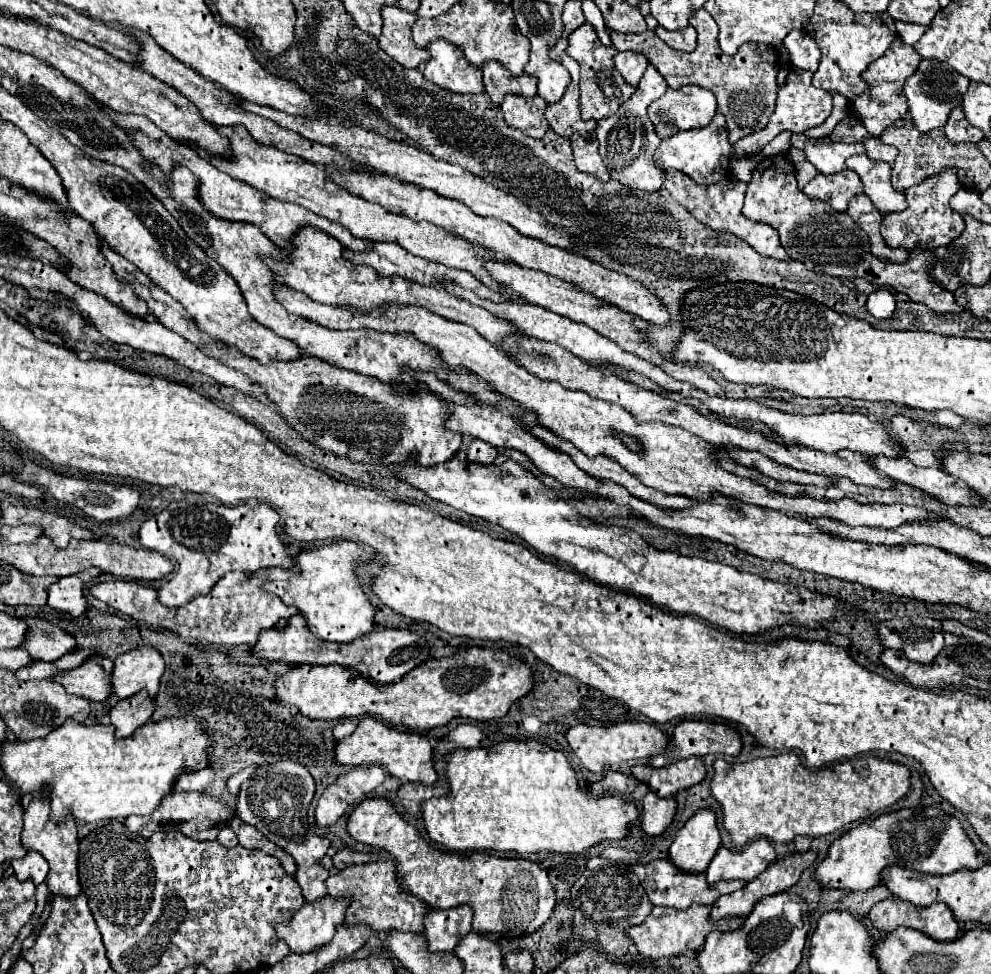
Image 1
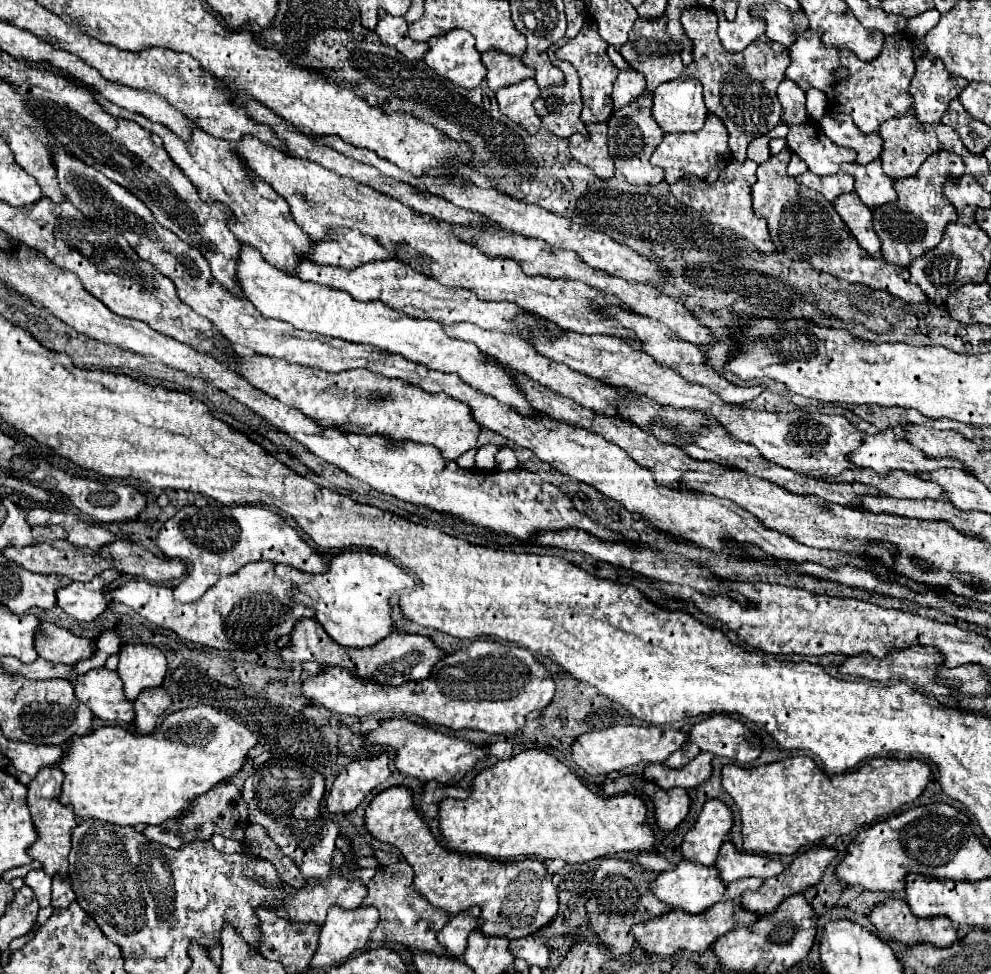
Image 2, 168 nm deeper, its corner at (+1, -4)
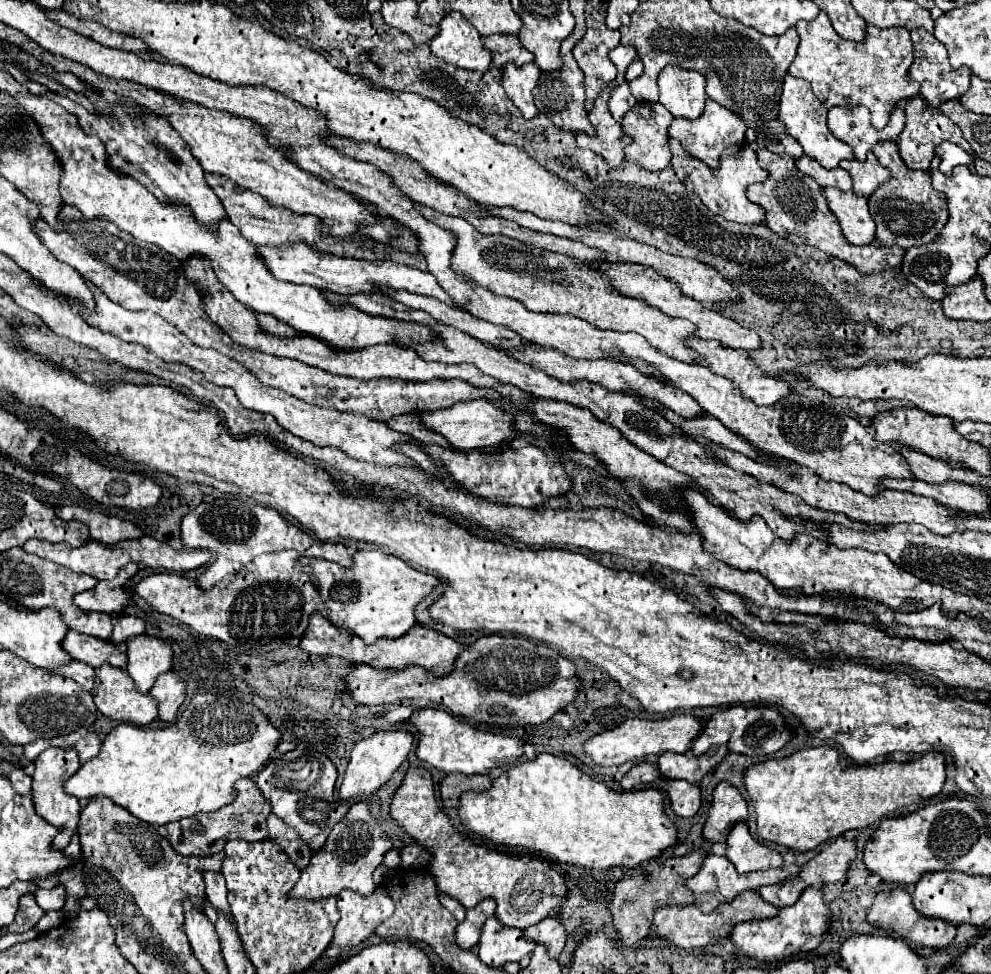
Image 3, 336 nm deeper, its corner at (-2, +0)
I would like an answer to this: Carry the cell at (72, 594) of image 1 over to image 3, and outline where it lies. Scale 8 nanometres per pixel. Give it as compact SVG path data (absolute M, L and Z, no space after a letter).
M126 564L114 580L100 580L96 588L86 590L74 596L74 604L84 612L106 612L120 614L126 604L132 600L132 594L126 590L126 582L138 572L138 564Z

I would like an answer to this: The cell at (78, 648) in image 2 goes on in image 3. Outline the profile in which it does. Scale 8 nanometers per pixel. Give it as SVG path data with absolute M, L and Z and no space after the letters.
M70 630L68 636L62 642L64 650L70 652L70 656L74 660L86 662L92 668L100 668L104 664L116 666L116 668L124 668L126 666L126 654L122 654L112 642L88 636L88 634L80 634Z

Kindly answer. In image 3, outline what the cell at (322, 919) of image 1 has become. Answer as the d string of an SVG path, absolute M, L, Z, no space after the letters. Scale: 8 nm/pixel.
M360 800L352 804L346 816L330 830L326 844L312 854L310 864L302 870L302 876L290 890L290 896L304 900L322 900L340 894L344 888L368 896L376 888L372 882L372 872L382 864L388 850L392 850L392 840L380 828L380 822L372 816L368 800Z

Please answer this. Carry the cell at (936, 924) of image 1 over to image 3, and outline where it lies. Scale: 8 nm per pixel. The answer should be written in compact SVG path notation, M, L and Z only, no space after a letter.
M894 888L894 890L888 890L888 892L876 894L874 904L868 908L866 920L868 920L872 926L882 928L882 930L886 930L888 934L892 934L892 936L896 936L896 938L902 938L902 940L908 940L910 944L916 944L916 946L944 948L944 946L948 946L948 944L954 940L954 936L956 936L956 926L954 926L954 924L950 924L950 922L946 922L946 920L922 916L922 914L912 906L912 896L910 896L904 888Z

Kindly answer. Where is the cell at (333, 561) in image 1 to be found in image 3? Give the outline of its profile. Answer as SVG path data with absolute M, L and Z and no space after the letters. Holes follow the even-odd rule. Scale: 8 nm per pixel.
M380 550L356 552L352 568L322 558L304 558L302 566L304 570L310 566L312 582L330 612L330 622L352 630L366 644L374 644L378 638L404 636L416 624L416 606L440 584L440 578L414 570L404 560ZM347 572L350 572L348 576Z

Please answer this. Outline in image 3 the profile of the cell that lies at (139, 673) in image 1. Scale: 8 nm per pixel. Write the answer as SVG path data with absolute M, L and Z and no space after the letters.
M134 636L126 640L128 646L128 666L136 688L148 692L154 680L172 668L172 648L166 640L156 636Z

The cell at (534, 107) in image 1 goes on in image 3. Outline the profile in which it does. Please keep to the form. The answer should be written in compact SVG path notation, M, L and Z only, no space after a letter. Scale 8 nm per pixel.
M514 62L506 64L502 68L502 86L510 100L522 110L522 116L526 120L534 118L538 114L534 102L532 102L532 90L540 78L540 68L536 64L524 64L516 66Z

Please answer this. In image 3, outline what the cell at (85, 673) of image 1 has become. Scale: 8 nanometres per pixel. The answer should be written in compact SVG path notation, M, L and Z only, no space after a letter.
M98 668L92 696L98 710L112 720L148 726L158 718L158 700L138 692L130 674L122 668Z

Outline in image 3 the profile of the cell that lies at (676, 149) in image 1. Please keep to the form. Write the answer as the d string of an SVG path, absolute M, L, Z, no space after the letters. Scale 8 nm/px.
M706 100L706 108L702 112L702 116L698 116L698 120L678 120L674 118L668 134L678 138L684 146L686 152L690 152L694 158L702 160L704 164L708 164L710 168L718 168L718 160L720 160L720 152L732 144L742 144L744 142L744 132L746 132L746 122L736 116L734 112L730 112L728 108L722 108L722 104L714 102L714 100Z

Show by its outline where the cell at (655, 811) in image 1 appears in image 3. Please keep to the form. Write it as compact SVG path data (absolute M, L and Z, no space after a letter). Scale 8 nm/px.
M670 780L666 788L670 800L672 800L672 810L678 816L696 816L702 798L700 798L700 788L696 784L690 784L686 780Z

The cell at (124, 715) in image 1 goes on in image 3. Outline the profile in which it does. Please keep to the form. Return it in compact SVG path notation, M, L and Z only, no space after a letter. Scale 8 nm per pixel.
M166 672L158 676L150 694L160 700L160 720L172 722L186 698L186 684L176 672Z

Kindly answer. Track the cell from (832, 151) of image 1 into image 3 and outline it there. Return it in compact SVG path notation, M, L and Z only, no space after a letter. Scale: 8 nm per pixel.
M786 74L784 92L782 92L782 98L780 98L780 120L784 122L786 132L800 142L800 146L804 148L804 154L812 156L824 168L830 170L830 168L836 168L840 160L854 158L854 154L852 154L852 148L848 144L834 138L834 134L828 130L826 112L828 112L826 106L822 106L818 102L818 98L810 92L810 84L806 84L806 80L798 80L798 78Z

